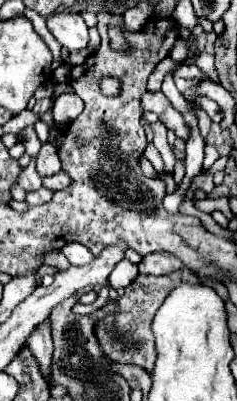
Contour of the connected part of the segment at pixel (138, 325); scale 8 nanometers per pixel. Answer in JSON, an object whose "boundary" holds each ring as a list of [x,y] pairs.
{"boundary":[[[187,266],[165,274],[165,276],[141,275],[125,288],[125,294],[117,298],[119,302],[119,312],[117,316],[107,316],[103,324],[97,328],[99,342],[103,344],[103,352],[107,352],[107,358],[119,364],[139,364],[147,368],[149,372],[153,370],[155,364],[155,338],[151,332],[151,320],[157,312],[157,308],[163,304],[163,300],[169,296],[169,292],[179,286],[181,282],[201,282],[195,272],[191,272]]]}

